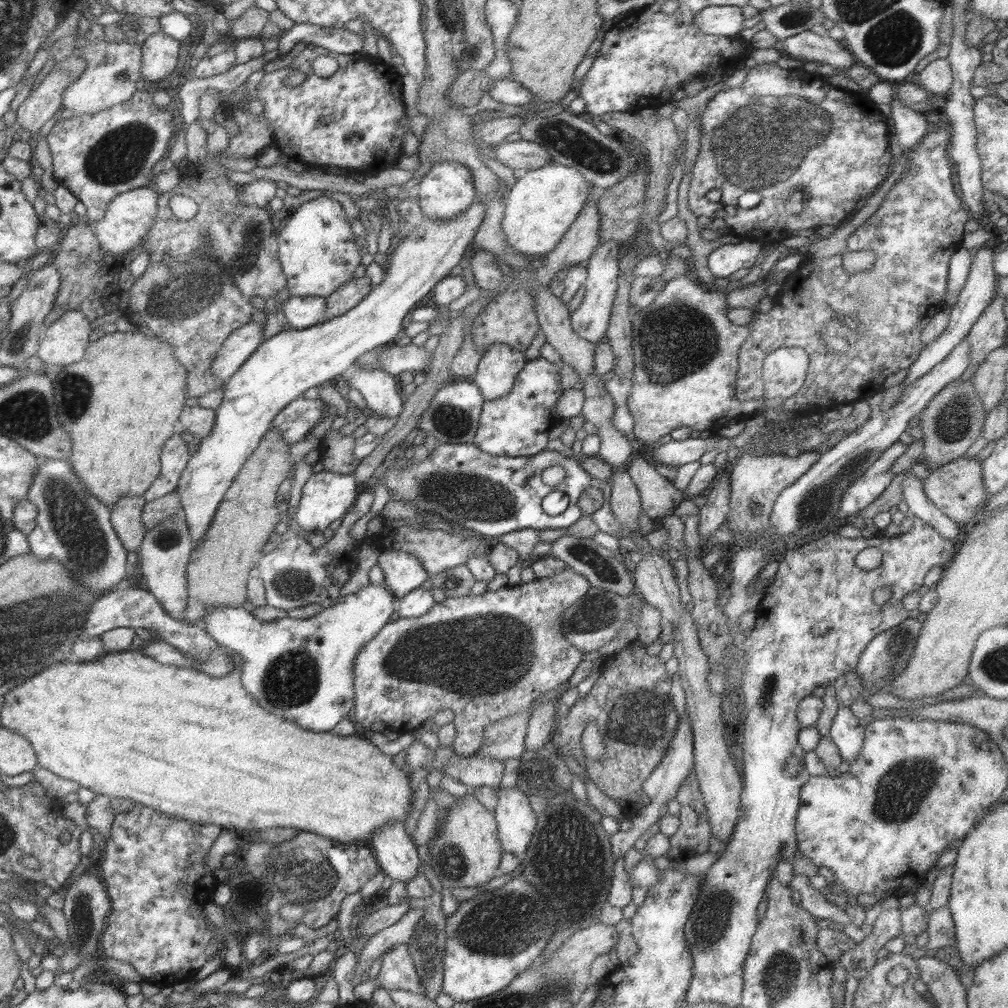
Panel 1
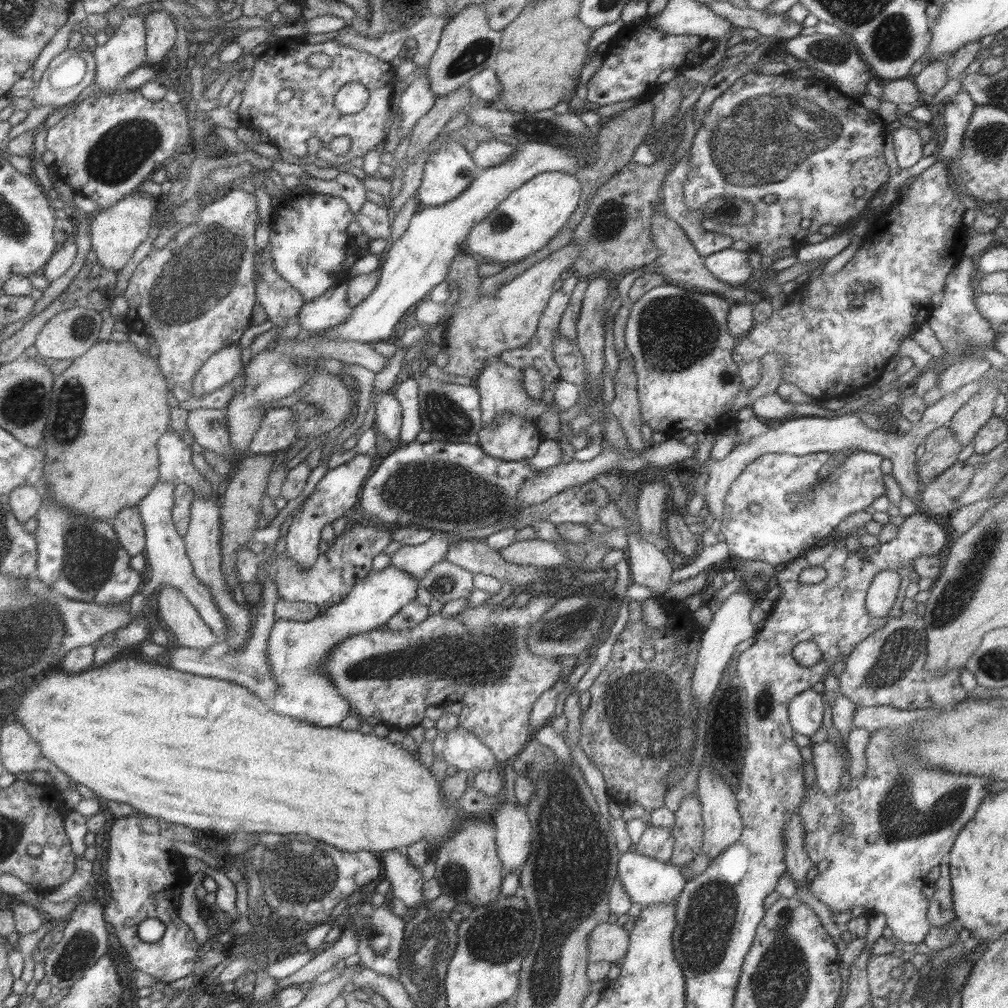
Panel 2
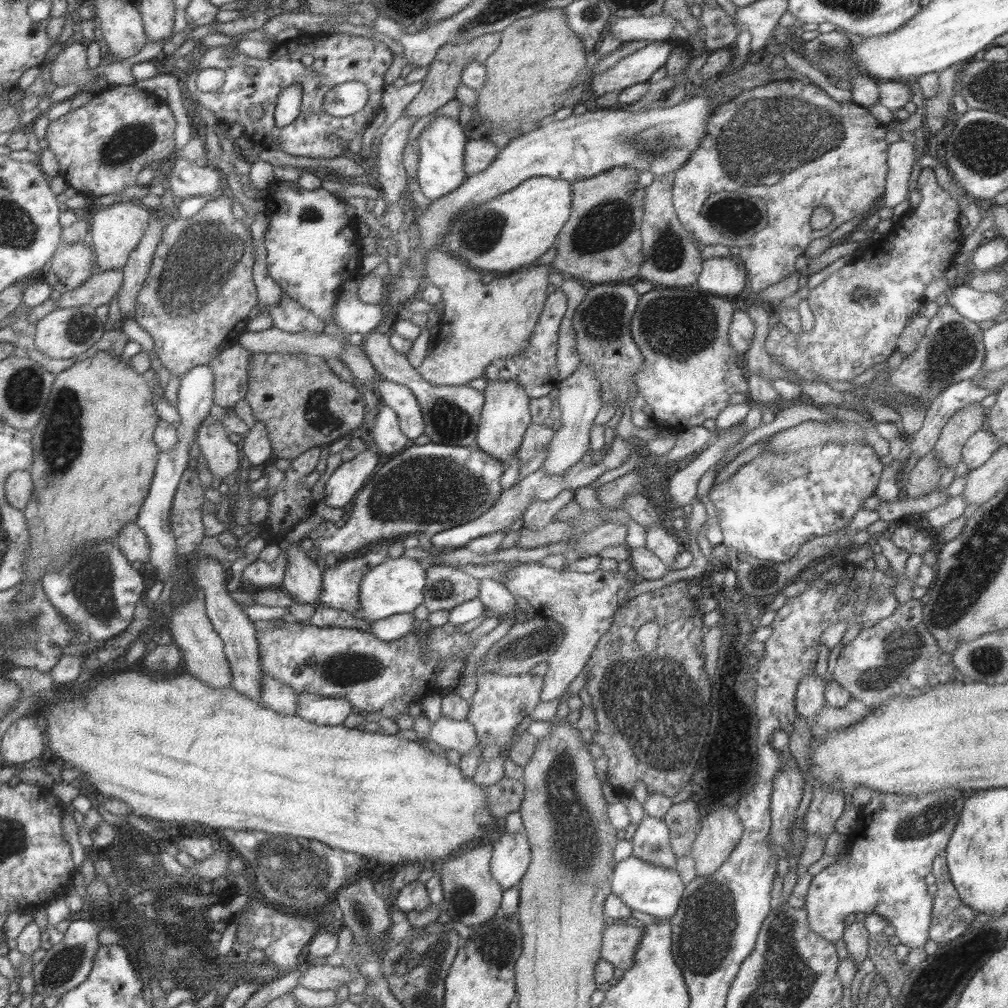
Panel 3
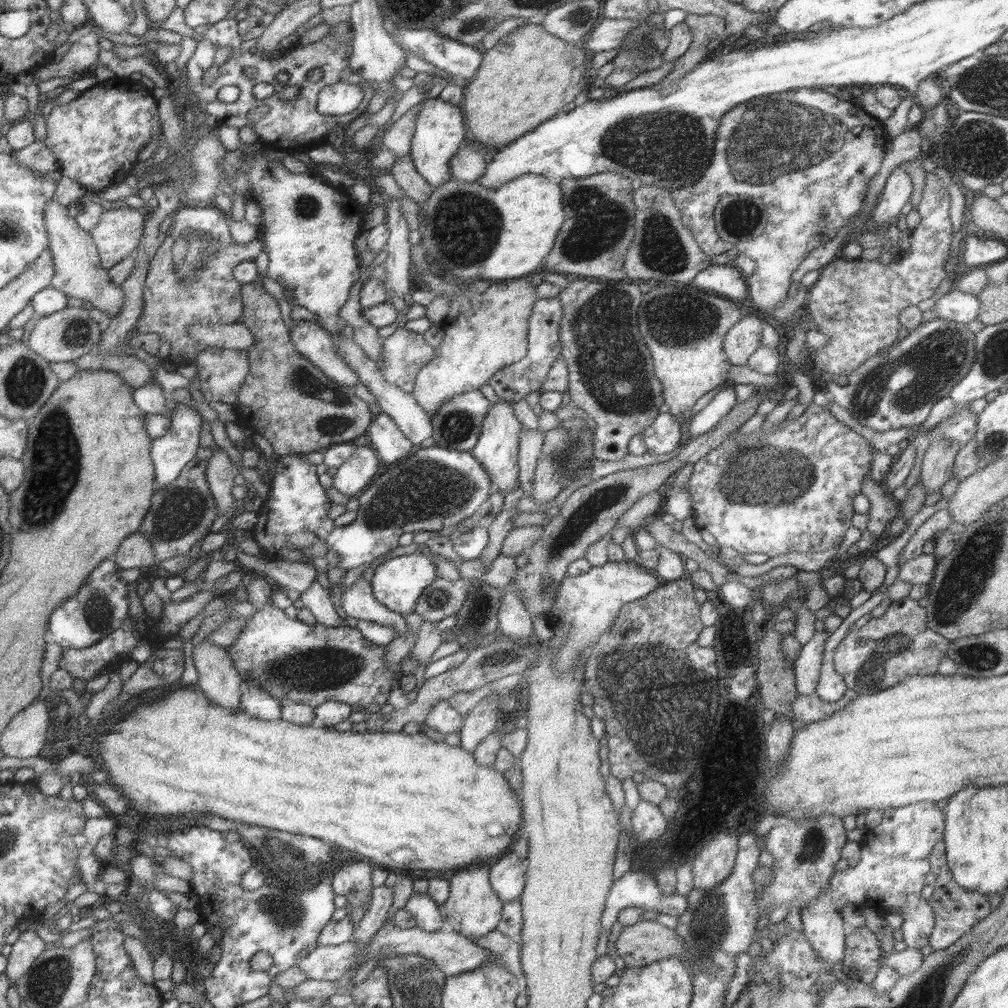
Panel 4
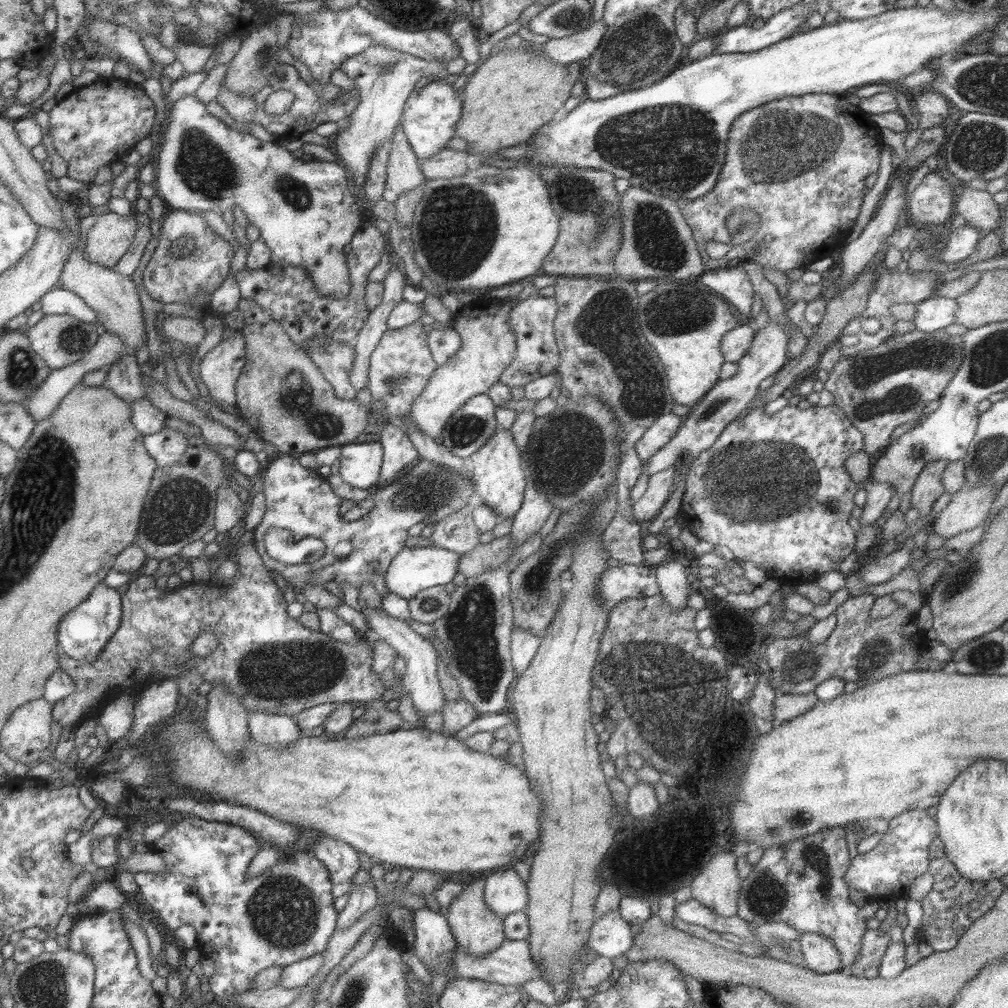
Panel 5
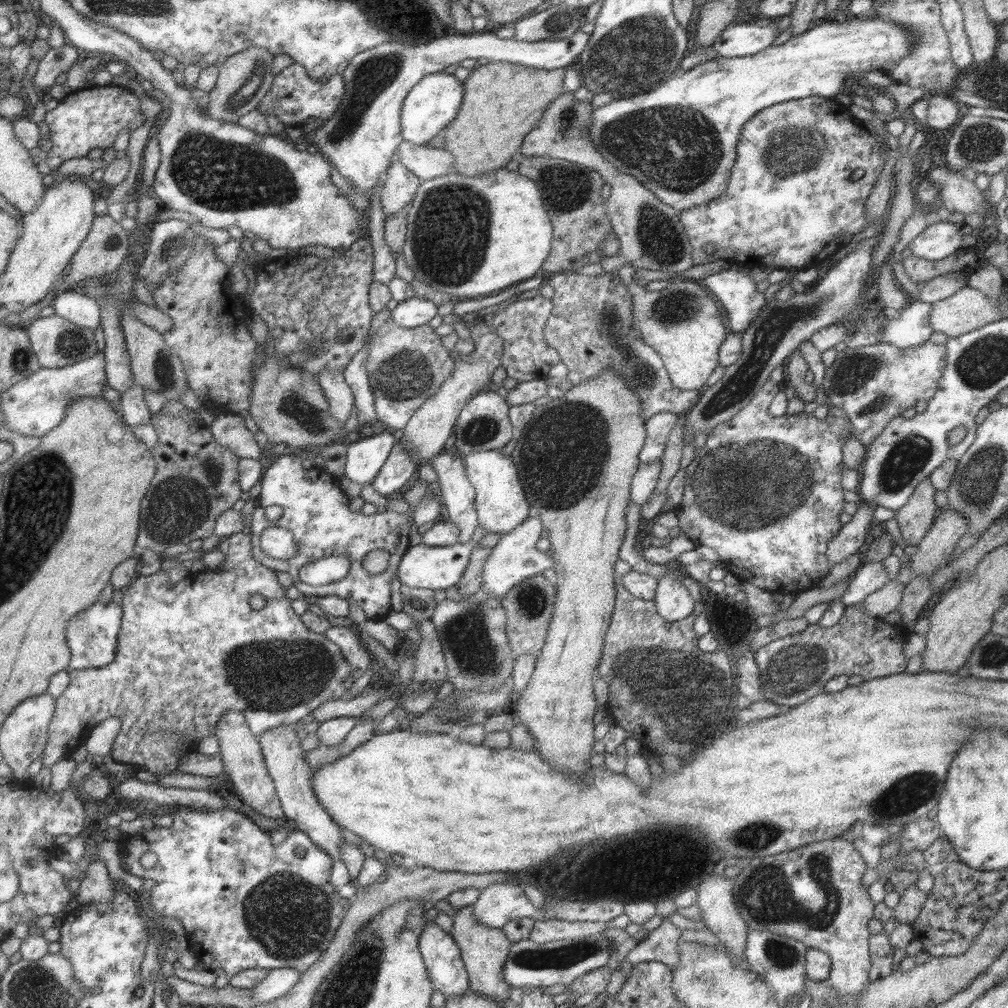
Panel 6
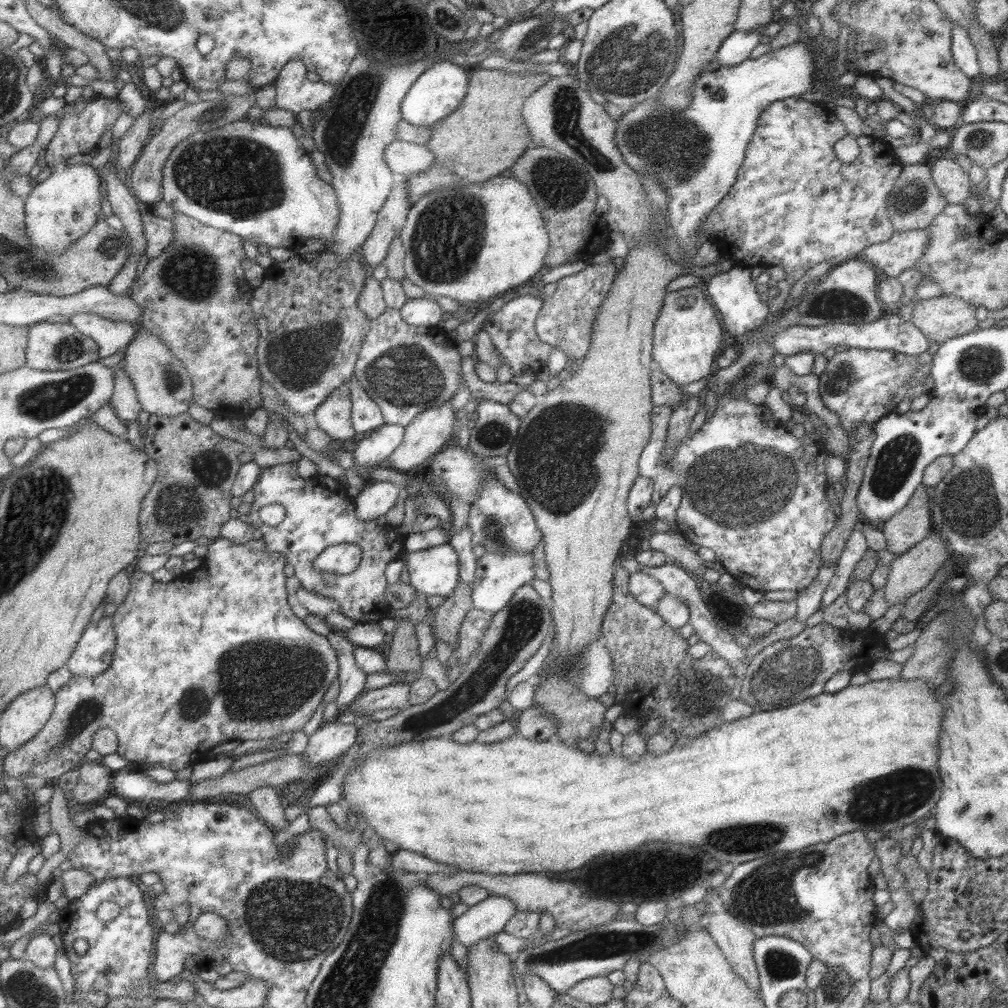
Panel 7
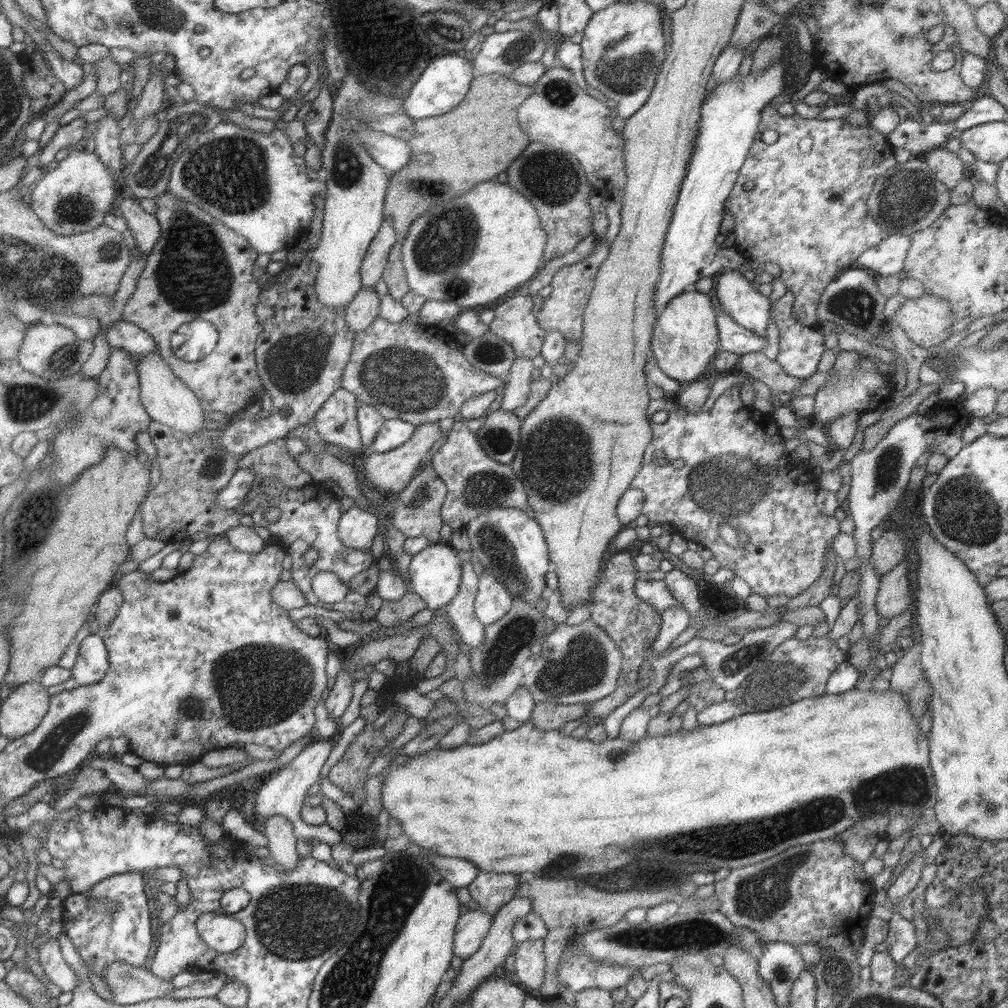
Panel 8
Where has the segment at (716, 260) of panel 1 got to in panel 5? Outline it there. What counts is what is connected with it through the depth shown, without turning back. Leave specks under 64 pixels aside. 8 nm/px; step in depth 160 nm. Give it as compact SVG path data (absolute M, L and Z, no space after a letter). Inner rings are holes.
M731 267L727 270L703 272L697 282L702 288L733 304L744 317L750 315L754 292L747 275L741 268Z

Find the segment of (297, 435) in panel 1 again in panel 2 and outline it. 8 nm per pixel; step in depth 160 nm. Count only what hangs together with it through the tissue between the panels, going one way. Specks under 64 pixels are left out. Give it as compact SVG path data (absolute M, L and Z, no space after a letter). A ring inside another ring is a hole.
M271 408L263 412L257 433L247 445L247 451L249 454L269 454L287 450L295 444L295 431L297 426L289 408Z

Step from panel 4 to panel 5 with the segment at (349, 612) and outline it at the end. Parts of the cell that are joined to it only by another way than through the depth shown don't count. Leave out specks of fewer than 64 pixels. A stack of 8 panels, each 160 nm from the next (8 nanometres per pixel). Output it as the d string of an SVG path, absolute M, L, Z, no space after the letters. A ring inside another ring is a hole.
M381 607L362 609L361 611L364 619L368 622L372 634L389 644L401 659L405 659L405 670L399 683L402 690L409 692L409 698L414 710L421 717L435 714L435 712L442 712L446 701L443 698L443 694L441 694L438 674L436 673L438 651L433 647L433 644L427 638L415 633L407 622L387 615Z

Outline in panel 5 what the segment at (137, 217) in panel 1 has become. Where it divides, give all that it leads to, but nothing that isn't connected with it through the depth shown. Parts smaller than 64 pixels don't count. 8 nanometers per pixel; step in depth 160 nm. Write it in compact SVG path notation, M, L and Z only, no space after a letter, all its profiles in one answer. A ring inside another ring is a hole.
M113 212L96 216L96 221L85 234L87 258L112 269L131 246L137 229L133 216L119 216Z

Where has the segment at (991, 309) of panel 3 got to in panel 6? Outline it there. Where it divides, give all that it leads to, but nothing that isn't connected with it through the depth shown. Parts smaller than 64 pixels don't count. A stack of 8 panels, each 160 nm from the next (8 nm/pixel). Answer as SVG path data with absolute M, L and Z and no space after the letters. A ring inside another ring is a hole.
M909 301L905 308L890 313L881 322L882 340L898 347L917 346L934 332L929 324L932 303Z

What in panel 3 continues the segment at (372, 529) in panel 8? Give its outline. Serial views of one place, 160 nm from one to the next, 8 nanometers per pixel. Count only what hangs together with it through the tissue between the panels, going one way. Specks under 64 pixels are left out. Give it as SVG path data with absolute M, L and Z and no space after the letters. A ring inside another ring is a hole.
M389 406L379 409L371 433L381 456L393 457L411 446L411 441L400 432L397 416Z

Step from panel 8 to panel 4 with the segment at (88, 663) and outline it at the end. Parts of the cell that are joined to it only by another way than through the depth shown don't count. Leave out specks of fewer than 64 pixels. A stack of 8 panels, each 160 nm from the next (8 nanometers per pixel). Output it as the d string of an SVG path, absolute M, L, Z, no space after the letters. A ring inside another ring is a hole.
M113 558L103 559L93 570L89 571L86 579L82 580L82 585L75 591L74 595L63 599L49 613L46 630L51 642L56 642L63 649L82 649L95 644L116 628L122 626L127 617L127 584L119 578L120 568L115 564Z

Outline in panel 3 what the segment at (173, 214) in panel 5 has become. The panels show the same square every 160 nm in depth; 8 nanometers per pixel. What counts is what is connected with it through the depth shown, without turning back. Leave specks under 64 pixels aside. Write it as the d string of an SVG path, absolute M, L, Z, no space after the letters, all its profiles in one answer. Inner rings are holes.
M225 190L218 195L209 197L208 201L203 204L203 208L197 214L193 214L191 218L181 219L175 217L173 221L162 229L160 239L152 254L147 276L143 279L135 297L135 304L132 310L133 320L152 338L159 362L168 370L171 377L177 376L179 380L183 378L183 375L189 369L197 365L207 365L225 347L235 344L239 333L245 330L245 324L251 309L256 306L256 288L252 281L252 266L254 263L253 240L250 231L245 229L242 221L235 220L232 212L232 199L232 196Z

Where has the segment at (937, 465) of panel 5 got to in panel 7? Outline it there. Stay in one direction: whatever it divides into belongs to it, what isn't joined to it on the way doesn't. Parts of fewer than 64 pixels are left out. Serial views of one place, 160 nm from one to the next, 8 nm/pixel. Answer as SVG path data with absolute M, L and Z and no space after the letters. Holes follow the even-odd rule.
M919 484L907 504L880 525L885 550L899 556L926 538L933 530L930 499Z

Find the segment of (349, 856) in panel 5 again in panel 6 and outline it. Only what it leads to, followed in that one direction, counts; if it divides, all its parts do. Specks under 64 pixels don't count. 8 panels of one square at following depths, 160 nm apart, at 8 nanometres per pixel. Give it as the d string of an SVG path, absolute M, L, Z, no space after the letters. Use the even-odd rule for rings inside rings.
M280 724L259 734L257 740L267 774L271 777L276 795L280 800L282 815L294 825L295 830L304 832L311 842L326 852L332 860L339 860L344 839L339 832L339 827L330 819L326 810L320 806L313 794L310 783L312 772L304 759L301 739L295 735L297 730L296 725Z

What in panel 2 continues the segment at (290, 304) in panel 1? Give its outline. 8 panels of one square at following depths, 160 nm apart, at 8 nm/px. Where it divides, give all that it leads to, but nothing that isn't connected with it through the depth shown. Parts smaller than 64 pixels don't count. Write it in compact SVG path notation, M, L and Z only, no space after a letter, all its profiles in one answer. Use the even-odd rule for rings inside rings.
M348 278L330 286L317 298L304 301L295 318L300 328L318 333L343 322L347 315L351 314L353 308L346 301L347 285Z

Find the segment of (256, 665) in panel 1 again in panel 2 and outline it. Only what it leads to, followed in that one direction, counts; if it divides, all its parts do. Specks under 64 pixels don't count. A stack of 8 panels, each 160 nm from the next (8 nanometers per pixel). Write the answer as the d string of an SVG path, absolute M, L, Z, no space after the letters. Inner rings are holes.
M157 482L153 489L136 504L145 533L143 555L147 561L146 564L151 568L151 577L149 577L147 583L143 584L141 593L145 597L154 594L158 586L174 586L191 603L191 606L195 608L201 620L215 635L216 640L226 640L226 636L228 636L226 616L219 610L219 607L216 605L216 598L210 593L210 590L205 585L202 585L195 576L193 567L184 550L184 541L174 527L172 521L173 490L173 485ZM389 565L381 571L370 571L334 605L311 620L275 619L266 640L266 658L272 679L276 682L275 696L269 708L281 716L305 722L311 726L333 727L347 715L351 707L331 686L333 681L322 671L322 662L330 650L354 634L369 632L386 622L413 597L419 580Z

